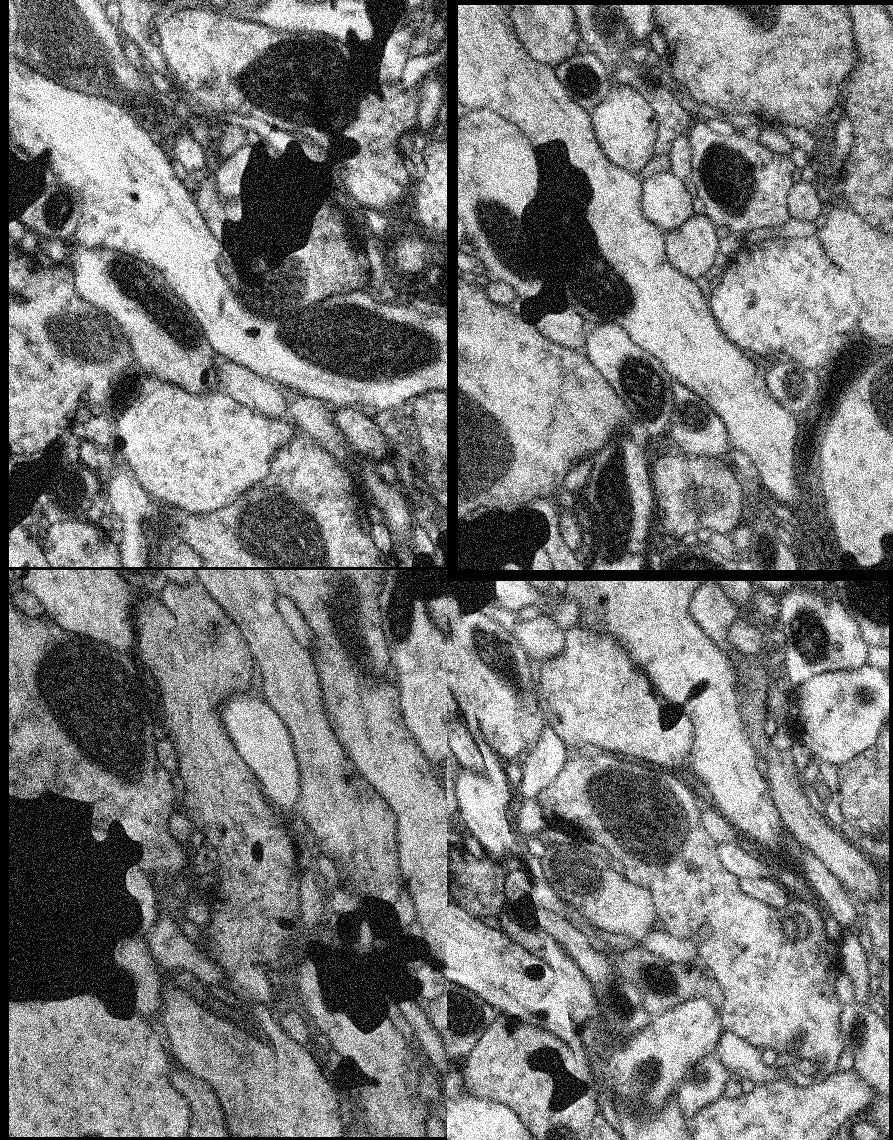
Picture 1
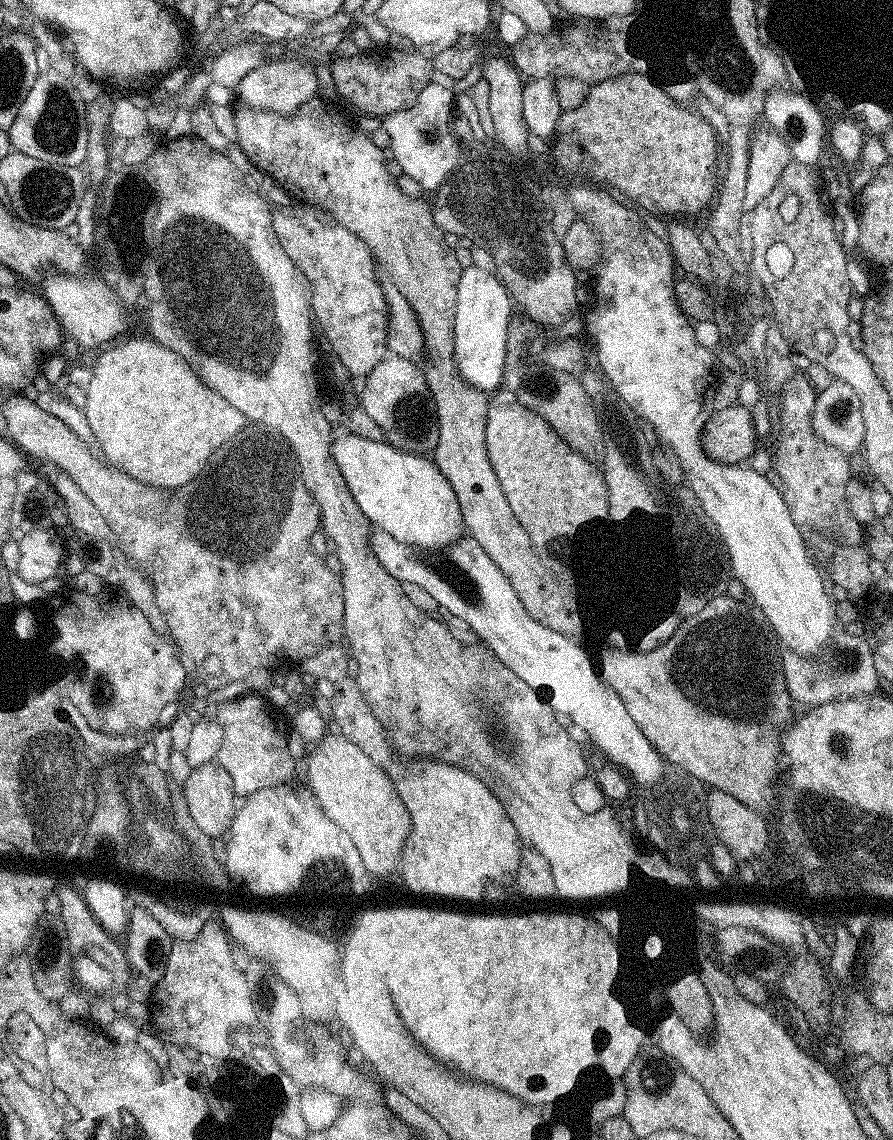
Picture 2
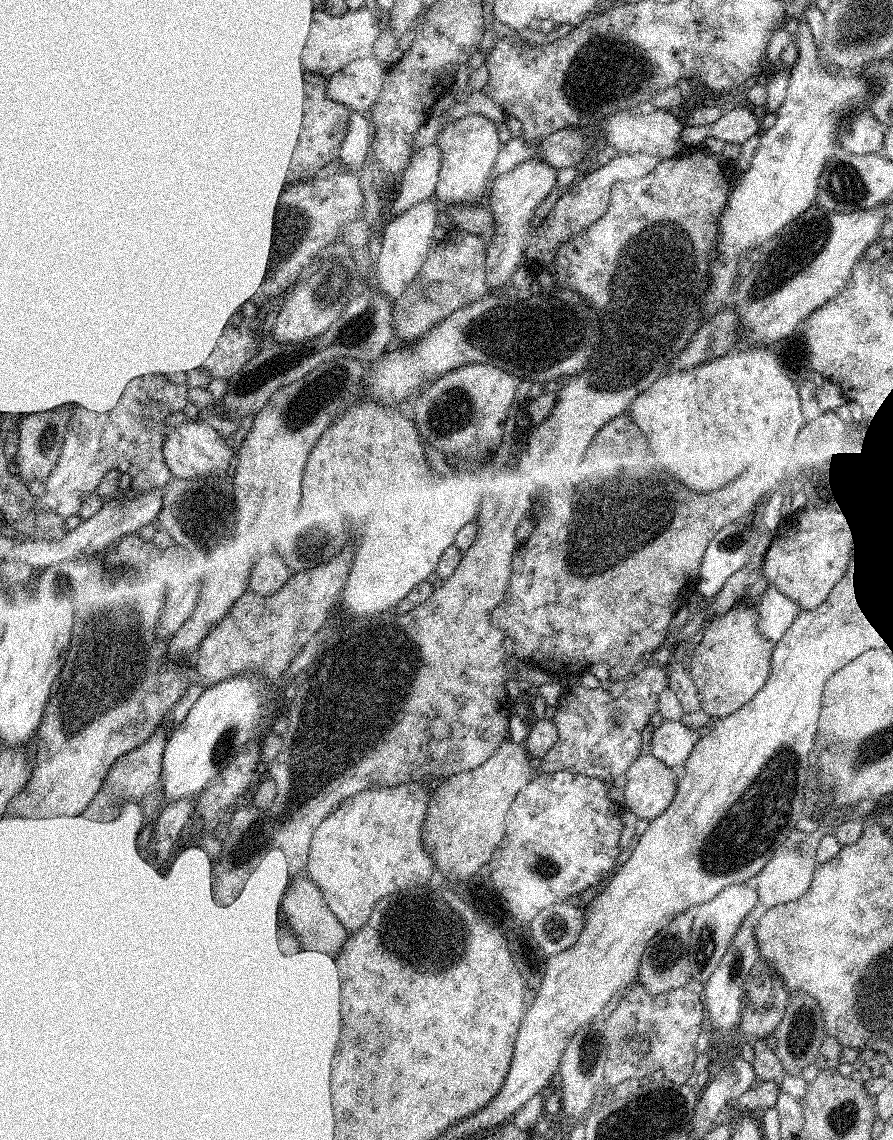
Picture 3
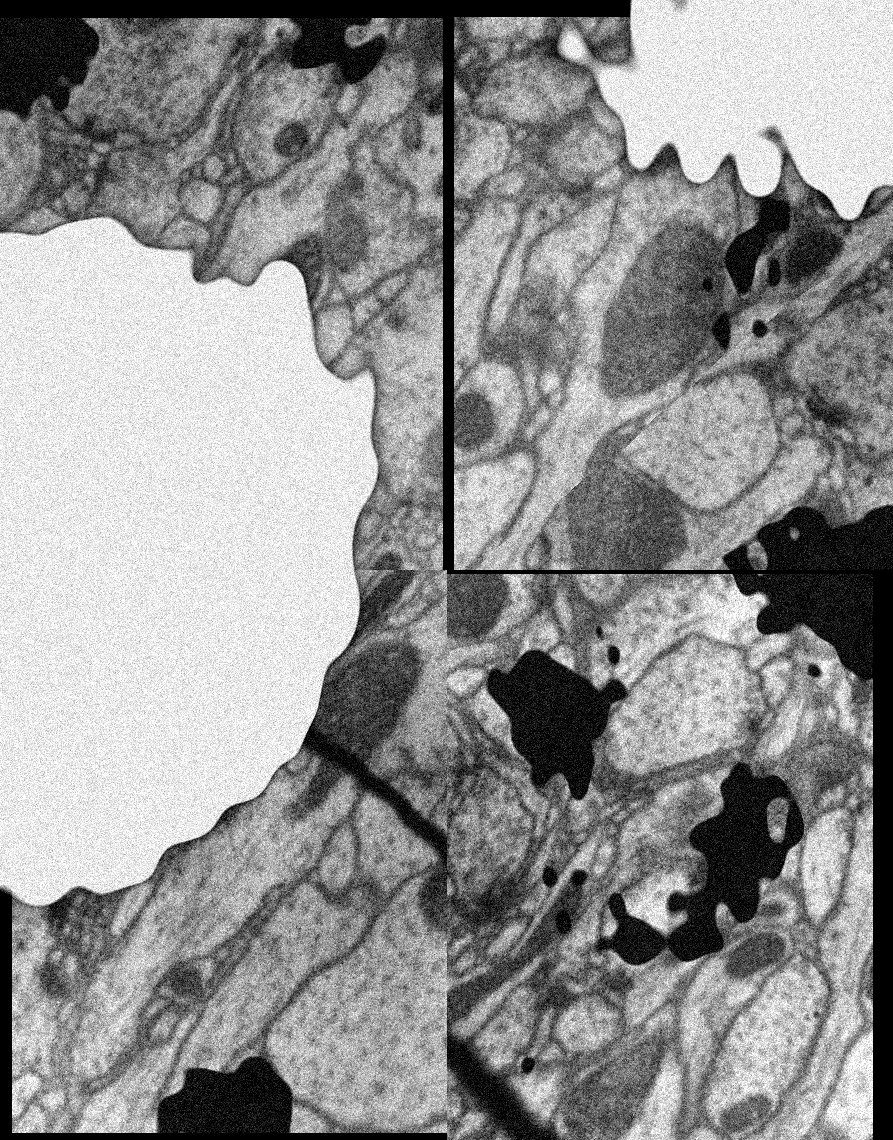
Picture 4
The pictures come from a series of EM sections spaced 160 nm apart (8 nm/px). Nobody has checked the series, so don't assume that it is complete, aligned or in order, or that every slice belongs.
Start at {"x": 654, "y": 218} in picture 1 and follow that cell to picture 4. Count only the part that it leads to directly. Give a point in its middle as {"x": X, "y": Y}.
{"x": 199, "y": 200}

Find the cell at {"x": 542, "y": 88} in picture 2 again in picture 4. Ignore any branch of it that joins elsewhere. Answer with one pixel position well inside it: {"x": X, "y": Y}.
{"x": 776, "y": 677}

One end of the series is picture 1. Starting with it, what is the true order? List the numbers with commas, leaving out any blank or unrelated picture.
1, 3, 4, 2

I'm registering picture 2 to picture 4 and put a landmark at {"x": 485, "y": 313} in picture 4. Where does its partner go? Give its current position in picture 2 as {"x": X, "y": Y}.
{"x": 407, "y": 314}

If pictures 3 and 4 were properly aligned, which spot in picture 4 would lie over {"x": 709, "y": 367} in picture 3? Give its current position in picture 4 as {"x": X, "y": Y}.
{"x": 688, "y": 399}

